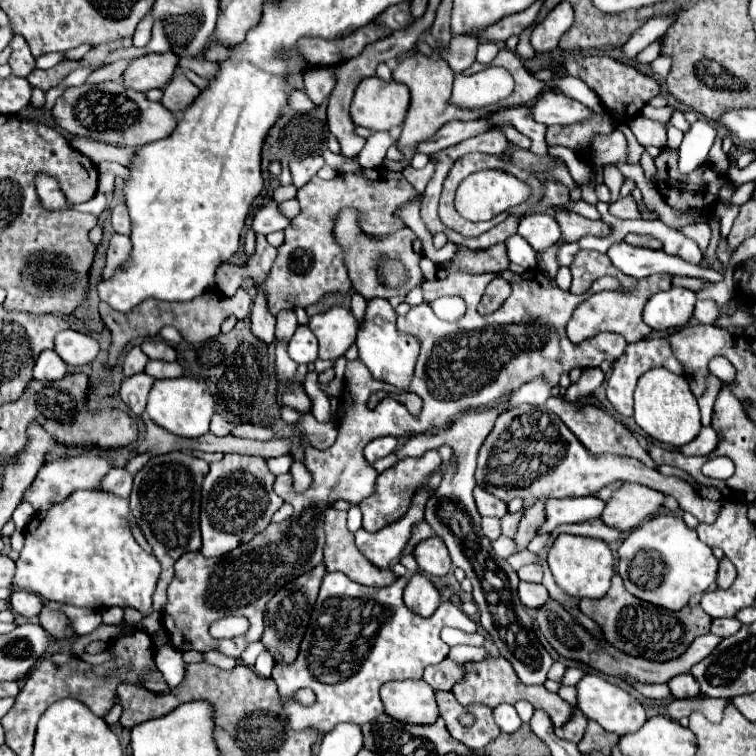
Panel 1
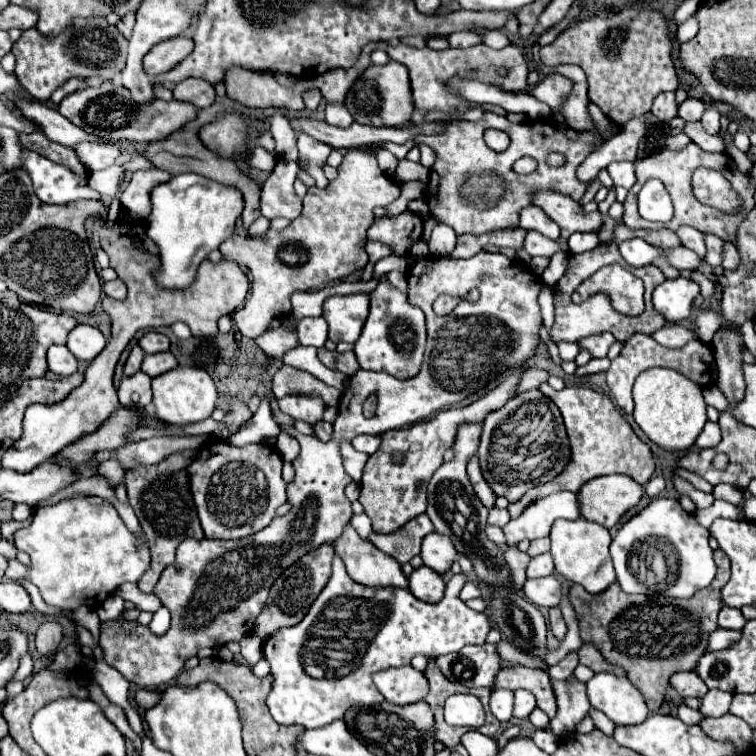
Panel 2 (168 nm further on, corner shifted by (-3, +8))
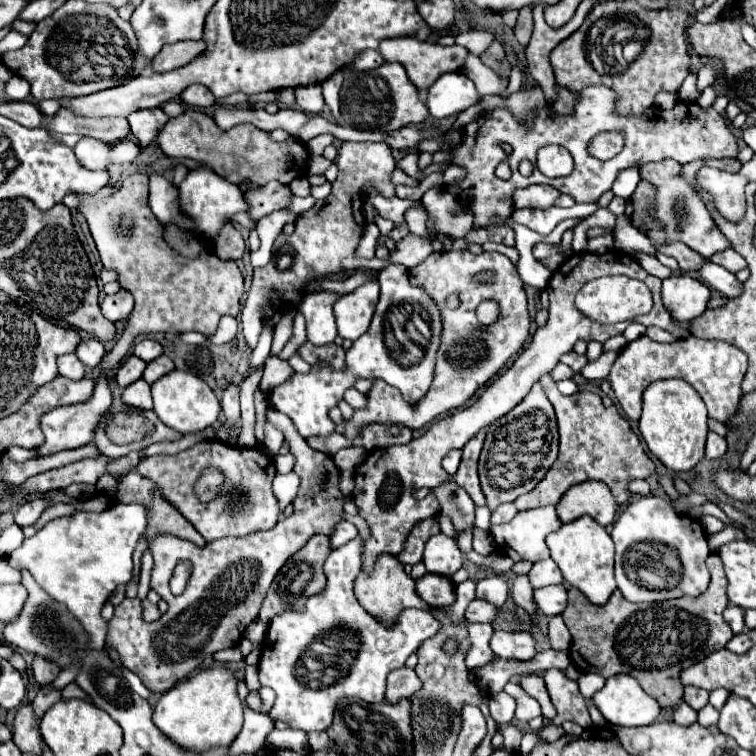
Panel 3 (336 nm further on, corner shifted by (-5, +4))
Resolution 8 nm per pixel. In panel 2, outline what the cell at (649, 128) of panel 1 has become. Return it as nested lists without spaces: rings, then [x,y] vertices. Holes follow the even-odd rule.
[[[688,98],[686,102],[680,104],[678,116],[684,120],[700,120],[706,110],[706,104],[700,98]]]

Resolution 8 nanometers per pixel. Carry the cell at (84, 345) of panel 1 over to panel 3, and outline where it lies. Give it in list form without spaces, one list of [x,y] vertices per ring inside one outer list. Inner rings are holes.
[[[86,338],[86,340],[82,340],[82,342],[78,344],[78,348],[76,348],[76,356],[78,356],[86,366],[90,366],[90,368],[94,368],[94,366],[100,364],[104,352],[106,352],[106,350],[104,350],[104,344],[102,344],[100,340],[96,340],[96,338]]]

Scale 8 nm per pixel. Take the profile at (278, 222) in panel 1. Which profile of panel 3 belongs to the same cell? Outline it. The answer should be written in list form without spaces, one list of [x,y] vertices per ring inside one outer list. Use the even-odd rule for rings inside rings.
[[[292,196],[292,200],[290,200],[292,204],[286,208],[286,210],[290,210],[290,212],[294,212],[296,216],[300,216],[302,212],[306,212],[306,210],[310,210],[312,206],[314,206],[314,198],[312,196],[306,196],[306,198],[300,198],[300,196]]]

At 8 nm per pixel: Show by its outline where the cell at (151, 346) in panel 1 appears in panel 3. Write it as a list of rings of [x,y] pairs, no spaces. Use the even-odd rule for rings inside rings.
[[[142,340],[134,346],[134,354],[138,358],[142,358],[144,362],[152,362],[154,358],[158,358],[162,354],[162,346],[156,340]]]

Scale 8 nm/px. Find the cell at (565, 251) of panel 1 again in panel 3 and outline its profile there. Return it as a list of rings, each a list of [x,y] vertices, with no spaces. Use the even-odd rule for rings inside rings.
[[[598,236],[598,238],[590,238],[588,240],[588,250],[596,252],[596,254],[604,254],[606,250],[614,248],[614,240],[612,236]]]

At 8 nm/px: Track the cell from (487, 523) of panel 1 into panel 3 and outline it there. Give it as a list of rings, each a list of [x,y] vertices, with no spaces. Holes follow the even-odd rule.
[[[502,504],[492,512],[492,524],[506,524],[516,516],[514,504]]]

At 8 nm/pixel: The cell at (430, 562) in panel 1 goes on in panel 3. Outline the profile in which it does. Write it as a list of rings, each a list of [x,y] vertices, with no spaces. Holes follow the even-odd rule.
[[[436,534],[426,542],[424,566],[428,572],[452,576],[456,570],[462,568],[462,564],[464,564],[464,558],[454,538],[446,534]]]

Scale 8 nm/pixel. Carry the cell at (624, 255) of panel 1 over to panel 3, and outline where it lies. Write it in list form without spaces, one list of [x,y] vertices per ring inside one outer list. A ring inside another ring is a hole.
[[[704,260],[696,272],[698,272],[698,276],[700,276],[710,288],[720,290],[720,292],[726,294],[728,298],[734,298],[734,296],[740,294],[740,290],[742,290],[742,282],[738,282],[732,272],[724,270],[722,266],[716,266],[716,264],[710,262],[710,260]]]

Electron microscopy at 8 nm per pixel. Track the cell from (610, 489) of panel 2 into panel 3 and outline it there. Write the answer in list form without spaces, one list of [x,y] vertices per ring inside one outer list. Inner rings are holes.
[[[580,482],[578,486],[572,486],[558,502],[558,516],[562,522],[570,522],[586,514],[592,516],[600,526],[614,524],[618,504],[614,502],[614,494],[604,482]]]

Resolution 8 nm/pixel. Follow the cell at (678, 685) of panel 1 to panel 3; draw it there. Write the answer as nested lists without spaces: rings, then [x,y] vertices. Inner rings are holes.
[[[684,686],[684,702],[690,704],[694,710],[700,710],[708,704],[708,690],[696,686]]]

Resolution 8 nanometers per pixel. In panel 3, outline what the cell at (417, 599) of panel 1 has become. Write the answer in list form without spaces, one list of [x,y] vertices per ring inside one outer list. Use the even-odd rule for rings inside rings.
[[[424,574],[422,578],[418,578],[416,592],[432,608],[450,606],[450,602],[454,602],[454,584],[450,582],[450,578],[440,574]]]

